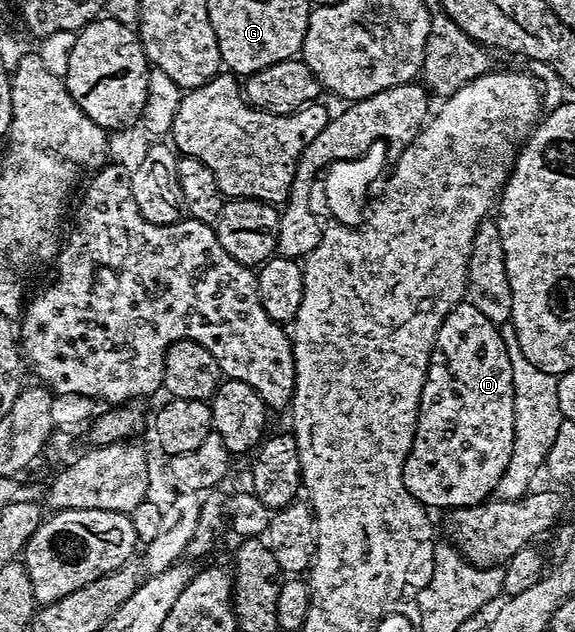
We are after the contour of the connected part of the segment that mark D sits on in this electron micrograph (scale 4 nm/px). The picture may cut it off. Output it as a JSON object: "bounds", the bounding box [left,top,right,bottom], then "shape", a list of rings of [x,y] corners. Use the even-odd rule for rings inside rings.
{"bounds":[405,301,513,509],"shape":[[[466,301],[445,317],[431,350],[425,385],[421,389],[415,439],[405,461],[405,489],[428,509],[477,506],[496,494],[501,477],[513,457],[513,369],[505,349],[503,332],[481,309]]]}

